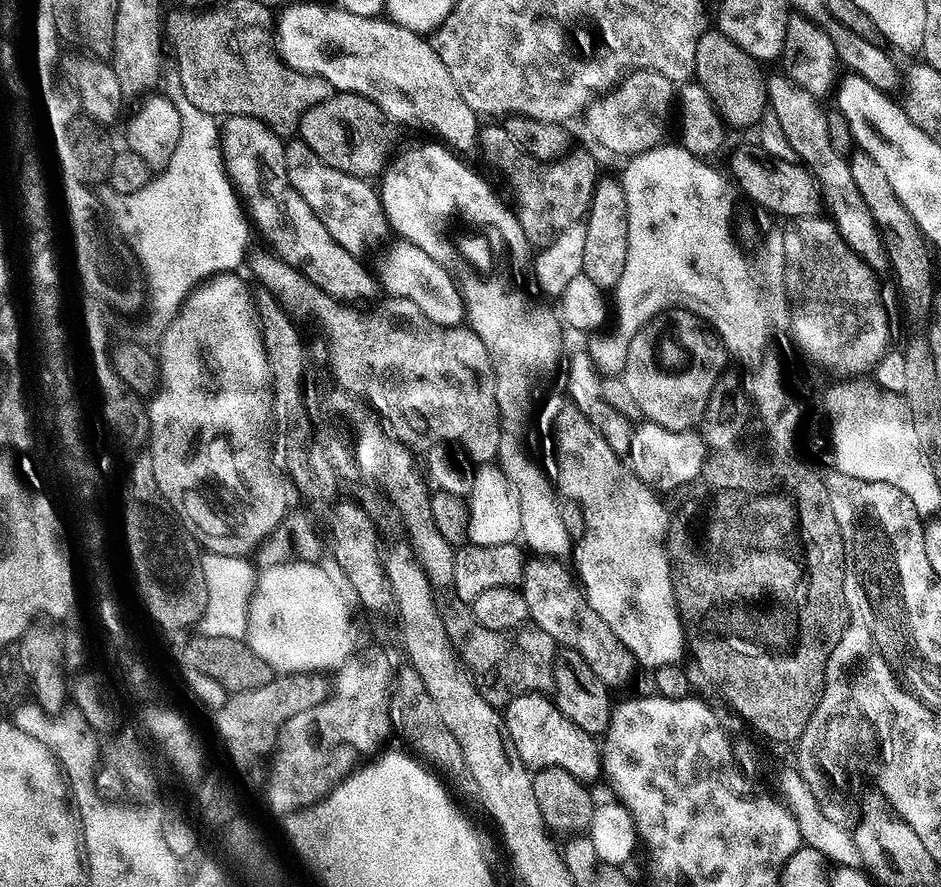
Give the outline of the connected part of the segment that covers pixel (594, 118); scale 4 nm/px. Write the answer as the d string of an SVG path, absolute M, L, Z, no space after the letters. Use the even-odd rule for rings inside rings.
M648 68L627 73L615 90L606 92L588 105L587 116L593 138L606 151L623 158L641 156L646 150L659 148L665 143L668 119L674 116L674 85L662 74Z

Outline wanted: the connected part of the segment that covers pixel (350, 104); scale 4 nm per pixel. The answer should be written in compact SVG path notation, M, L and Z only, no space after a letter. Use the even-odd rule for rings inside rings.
M343 92L329 96L312 107L311 113L303 115L298 134L327 165L372 180L387 167L390 156L388 128L387 116L373 100L356 92ZM324 144L328 144L328 148L324 148ZM320 148L324 148L324 152L320 152Z

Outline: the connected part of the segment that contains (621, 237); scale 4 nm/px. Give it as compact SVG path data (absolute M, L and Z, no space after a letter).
M601 175L592 189L592 203L588 206L586 219L583 221L586 234L586 247L582 253L583 275L590 278L602 290L615 289L622 278L622 270L626 270L626 250L628 249L628 219L626 218L626 194L622 190L619 179L615 175Z

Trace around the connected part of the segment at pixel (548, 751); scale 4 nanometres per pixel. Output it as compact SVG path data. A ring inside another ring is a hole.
M539 692L512 696L508 709L503 709L504 724L518 746L518 754L532 770L561 768L585 782L601 779L602 748L597 737L574 726L574 722L570 722L570 718L566 718L566 714L560 709L559 703L555 699L548 699L552 698Z

